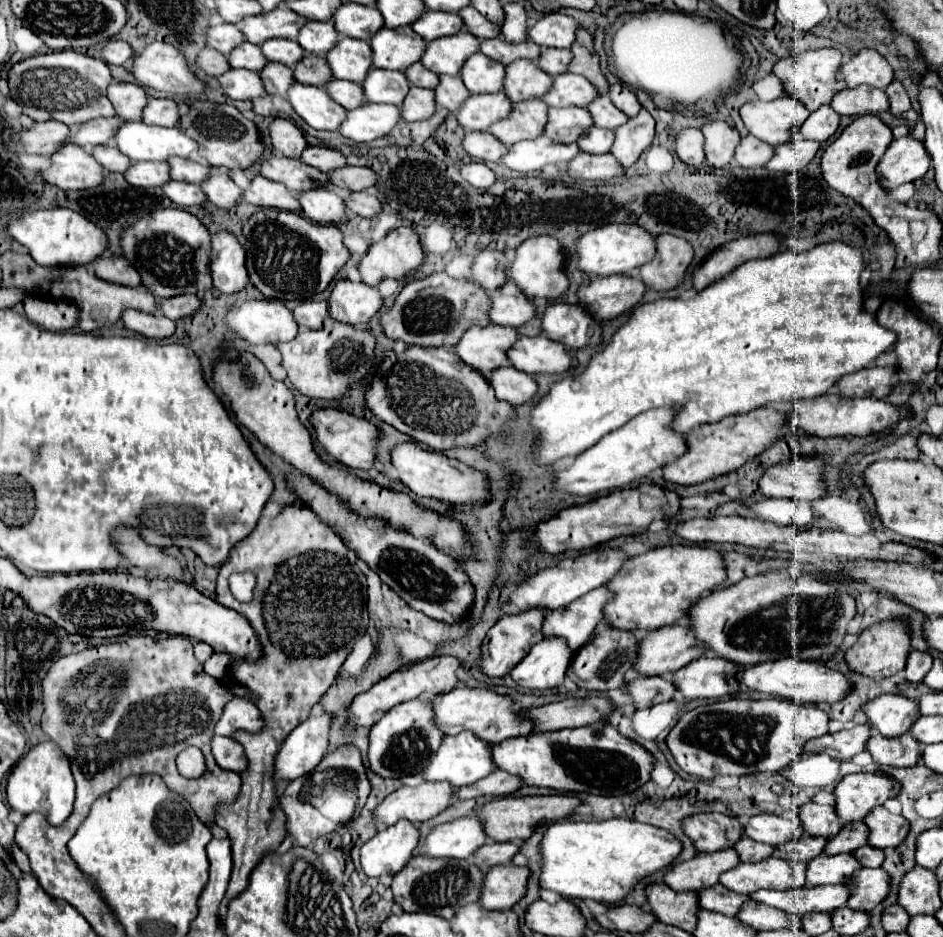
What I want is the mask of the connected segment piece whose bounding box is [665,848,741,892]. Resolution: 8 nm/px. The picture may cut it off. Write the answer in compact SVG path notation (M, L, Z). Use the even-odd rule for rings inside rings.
M733 848L713 852L713 854L697 854L693 860L681 862L673 866L665 874L665 884L677 892L699 892L703 888L711 888L719 884L719 876L731 868L735 868L741 860Z

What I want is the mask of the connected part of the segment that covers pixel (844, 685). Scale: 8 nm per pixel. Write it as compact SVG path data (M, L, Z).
M781 658L773 662L763 662L745 668L739 674L739 682L753 692L763 692L771 696L791 698L799 704L819 704L819 702L839 702L851 692L851 680L839 670L829 668L823 660L799 660L799 658Z

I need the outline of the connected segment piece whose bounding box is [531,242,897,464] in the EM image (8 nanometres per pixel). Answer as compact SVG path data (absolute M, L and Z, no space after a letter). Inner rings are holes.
M827 242L827 244L819 244L819 246L815 246L811 250L805 250L805 252L783 250L783 252L777 252L773 256L769 256L769 258L763 258L763 260L745 262L743 266L733 270L729 276L725 276L725 278L717 280L715 284L707 286L705 290L701 290L699 296L693 298L693 300L663 298L663 300L657 300L657 302L651 302L651 304L637 306L633 310L631 318L613 334L611 344L603 352L599 352L591 358L587 370L581 376L565 378L565 380L553 384L549 394L533 408L531 420L533 420L533 426L541 434L539 450L535 454L537 462L539 464L555 464L561 458L577 456L577 454L585 452L587 448L591 448L593 444L597 444L605 434L609 434L609 432L621 428L623 424L627 424L637 414L641 414L645 410L651 410L651 408L671 406L675 402L679 402L683 408L677 412L673 428L681 434L687 434L693 426L699 426L699 424L705 424L705 422L717 422L717 420L733 416L733 414L747 414L749 410L755 410L755 408L761 408L761 406L767 406L767 404L773 404L773 402L795 402L795 400L817 398L817 396L823 396L827 392L833 392L835 386L837 386L837 380L841 376L869 366L879 354L887 352L897 340L895 332L879 326L875 314L867 312L867 308L865 308L865 290L863 290L861 280L859 280L863 268L865 268L865 260L863 260L863 252L859 248L849 246L845 242Z

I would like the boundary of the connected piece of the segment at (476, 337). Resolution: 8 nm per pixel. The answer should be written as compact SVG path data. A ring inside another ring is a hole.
M473 326L463 334L455 352L465 364L481 370L483 376L489 376L507 362L507 350L517 342L517 336L517 328L511 326Z

